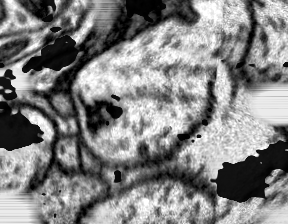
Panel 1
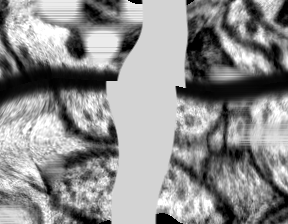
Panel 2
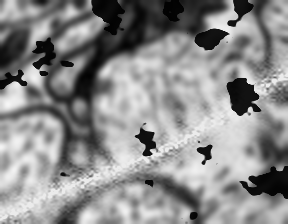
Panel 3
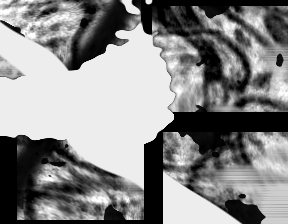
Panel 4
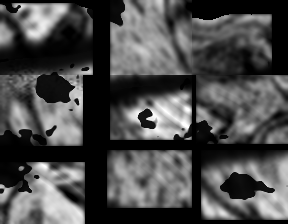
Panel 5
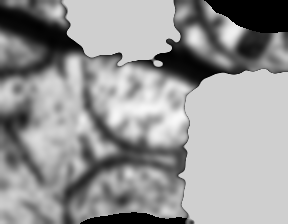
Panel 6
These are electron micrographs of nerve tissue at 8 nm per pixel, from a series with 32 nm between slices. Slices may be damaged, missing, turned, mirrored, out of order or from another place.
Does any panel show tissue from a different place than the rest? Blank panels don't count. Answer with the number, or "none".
none

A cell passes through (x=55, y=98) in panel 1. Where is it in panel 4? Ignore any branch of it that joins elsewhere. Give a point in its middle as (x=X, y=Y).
(x=216, y=94)

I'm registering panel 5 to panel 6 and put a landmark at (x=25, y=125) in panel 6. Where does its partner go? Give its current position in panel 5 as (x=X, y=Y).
(x=131, y=107)

